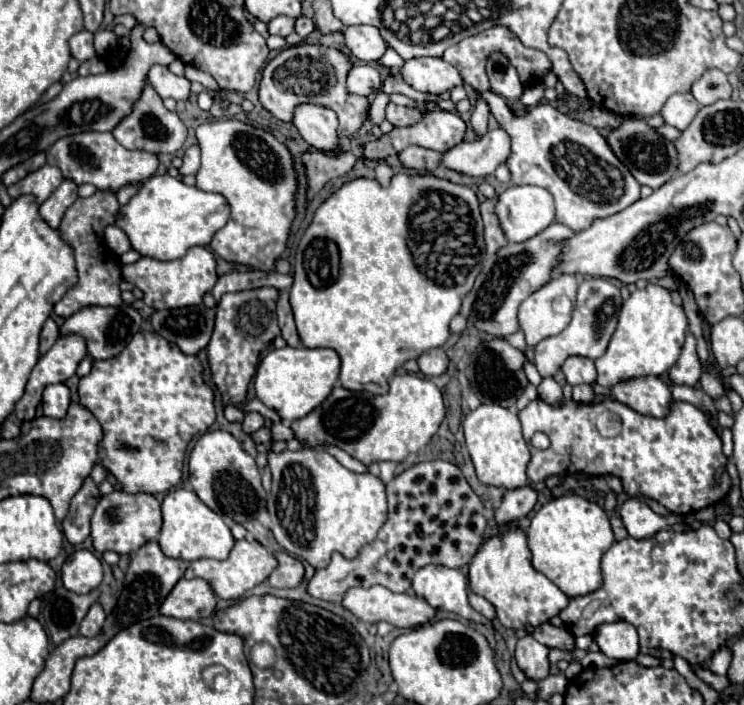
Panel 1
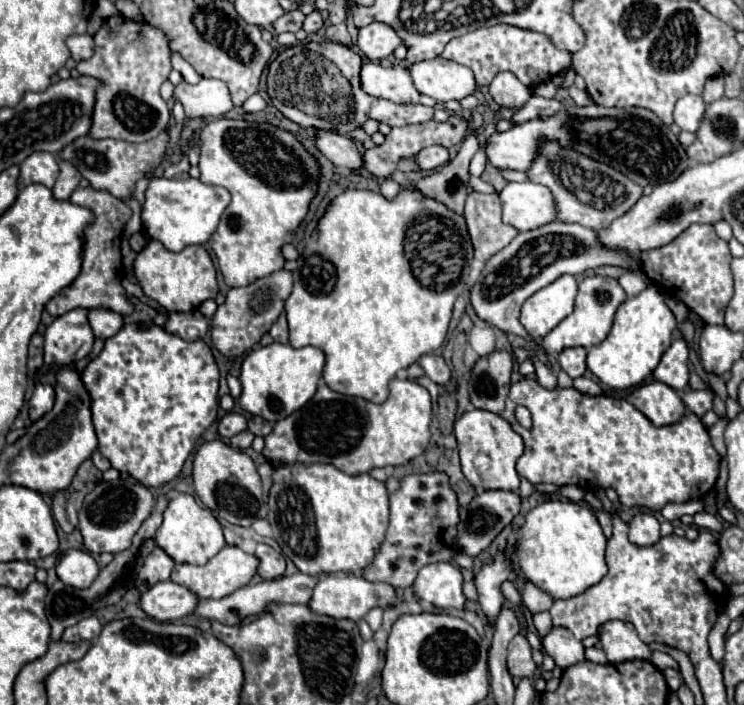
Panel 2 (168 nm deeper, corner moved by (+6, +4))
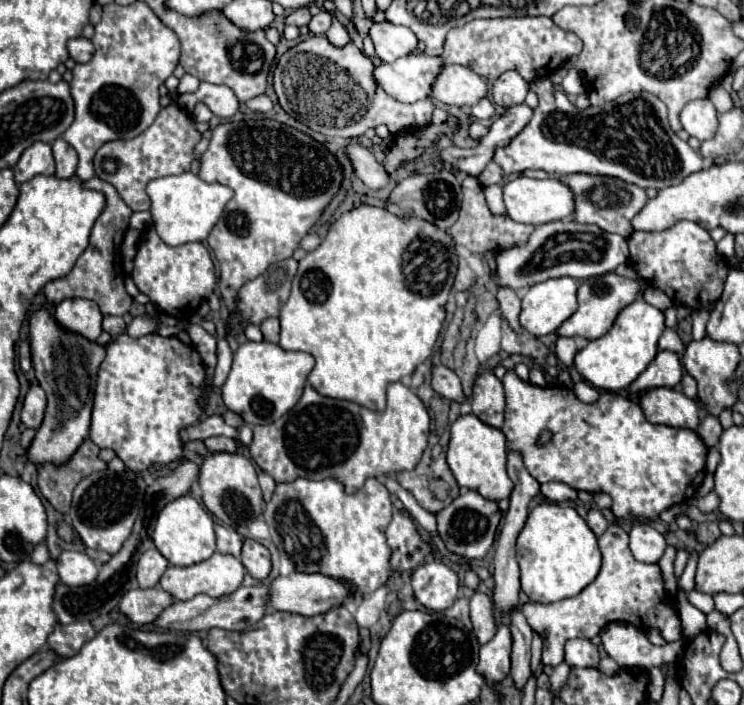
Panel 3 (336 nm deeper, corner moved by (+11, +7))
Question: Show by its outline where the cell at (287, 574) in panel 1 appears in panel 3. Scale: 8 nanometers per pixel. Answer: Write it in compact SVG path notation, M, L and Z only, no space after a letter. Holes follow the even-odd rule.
M244 539L240 561L248 569L248 573L258 581L264 581L270 573L270 567L272 567L268 549L254 539Z

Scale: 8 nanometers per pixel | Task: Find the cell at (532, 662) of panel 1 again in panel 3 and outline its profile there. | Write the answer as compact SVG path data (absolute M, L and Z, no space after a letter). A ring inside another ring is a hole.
M500 625L494 639L480 647L480 661L476 671L486 677L490 687L500 683L510 673L510 647L512 637L508 625Z

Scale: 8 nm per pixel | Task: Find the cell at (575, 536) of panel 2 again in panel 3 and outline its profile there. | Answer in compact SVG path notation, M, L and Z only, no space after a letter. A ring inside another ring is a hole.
M542 503L534 507L518 535L518 565L522 591L534 603L554 603L578 595L590 585L600 571L600 549L596 535L586 521L572 509L558 503Z

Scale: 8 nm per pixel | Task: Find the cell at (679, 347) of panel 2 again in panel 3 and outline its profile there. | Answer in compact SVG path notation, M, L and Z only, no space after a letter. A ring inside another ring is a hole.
M660 351L646 371L630 385L632 393L642 393L652 387L674 387L682 379L682 365L676 353Z

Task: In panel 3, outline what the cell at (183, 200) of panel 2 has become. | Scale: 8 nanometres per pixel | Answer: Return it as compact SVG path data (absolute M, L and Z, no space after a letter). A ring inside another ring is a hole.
M180 173L160 177L148 183L148 197L152 201L152 219L158 235L164 243L176 247L190 241L206 241L212 227L218 223L226 203L232 199L234 191L220 183L206 183L194 173Z

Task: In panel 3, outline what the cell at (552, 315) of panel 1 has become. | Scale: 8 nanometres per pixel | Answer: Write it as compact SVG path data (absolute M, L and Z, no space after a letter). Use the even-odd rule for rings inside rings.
M572 277L548 279L532 285L522 297L520 325L534 337L556 333L574 315L578 285Z

